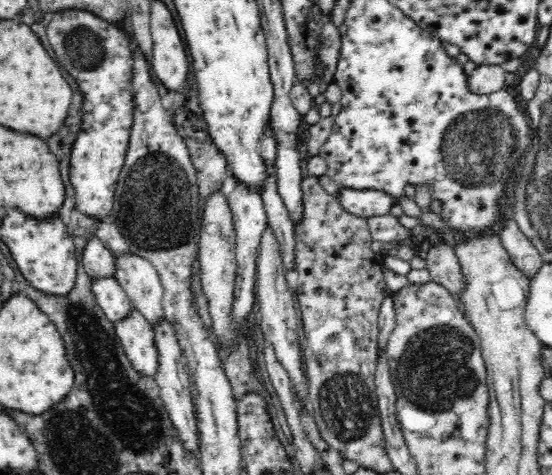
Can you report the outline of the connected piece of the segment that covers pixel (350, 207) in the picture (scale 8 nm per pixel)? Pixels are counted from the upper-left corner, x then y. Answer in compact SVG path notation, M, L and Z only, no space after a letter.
M341 188L337 194L339 204L353 215L368 218L389 214L395 199L383 191Z

